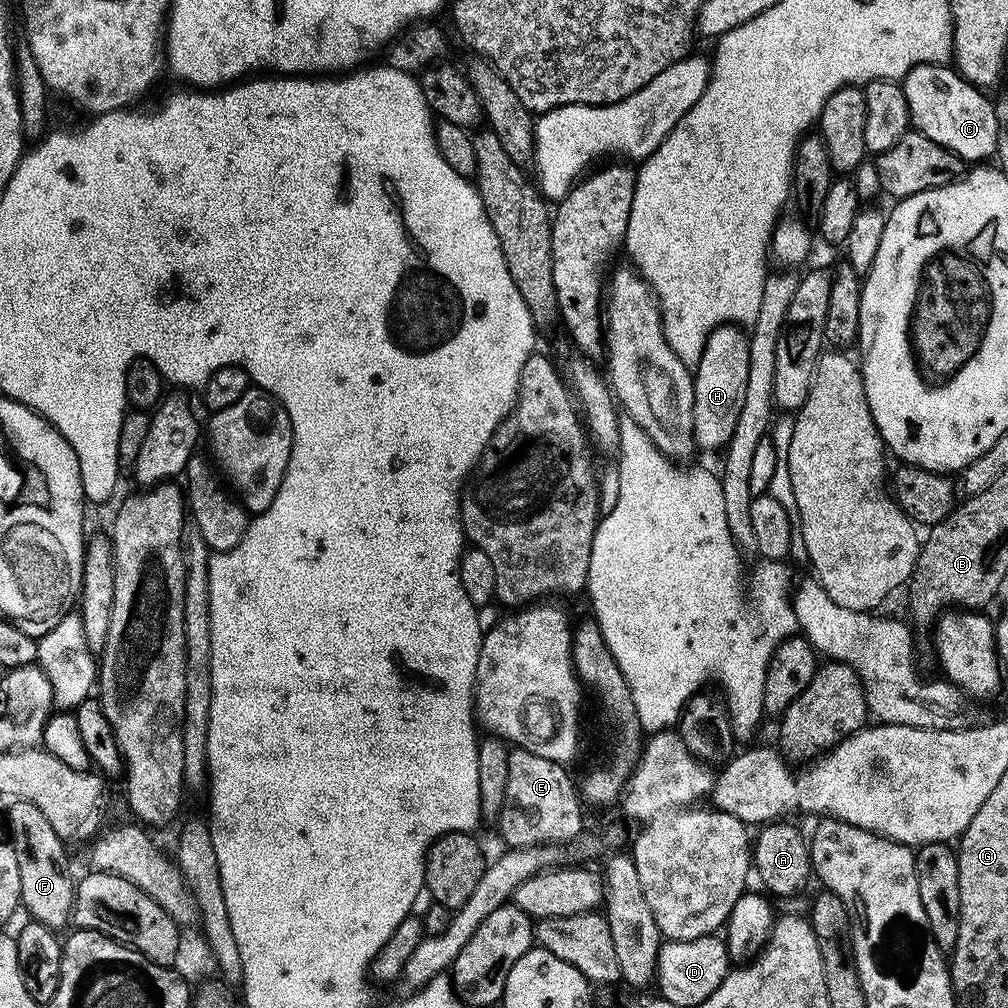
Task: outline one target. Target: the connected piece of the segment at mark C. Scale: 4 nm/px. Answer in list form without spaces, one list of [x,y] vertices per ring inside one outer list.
[[[947,63],[916,64],[903,78],[902,87],[909,108],[911,127],[930,142],[938,142],[965,162],[984,162],[996,155],[998,118],[995,103],[987,100],[977,85],[964,79],[955,67]]]

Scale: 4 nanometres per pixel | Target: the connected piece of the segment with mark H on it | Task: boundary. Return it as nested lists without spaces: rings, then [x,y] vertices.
[[[739,327],[716,328],[704,347],[704,353],[694,366],[694,430],[696,448],[723,449],[734,434],[738,414],[746,394],[746,374],[748,373],[748,336]]]

